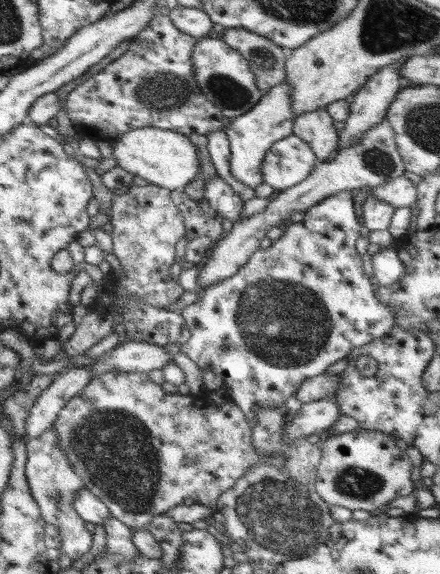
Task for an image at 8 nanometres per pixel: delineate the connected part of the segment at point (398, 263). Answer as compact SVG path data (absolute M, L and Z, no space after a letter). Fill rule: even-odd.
M381 247L381 251L377 251L371 257L371 267L373 267L373 277L377 279L377 285L381 287L389 287L397 283L399 277L403 277L405 273L403 257L393 247L391 249Z

